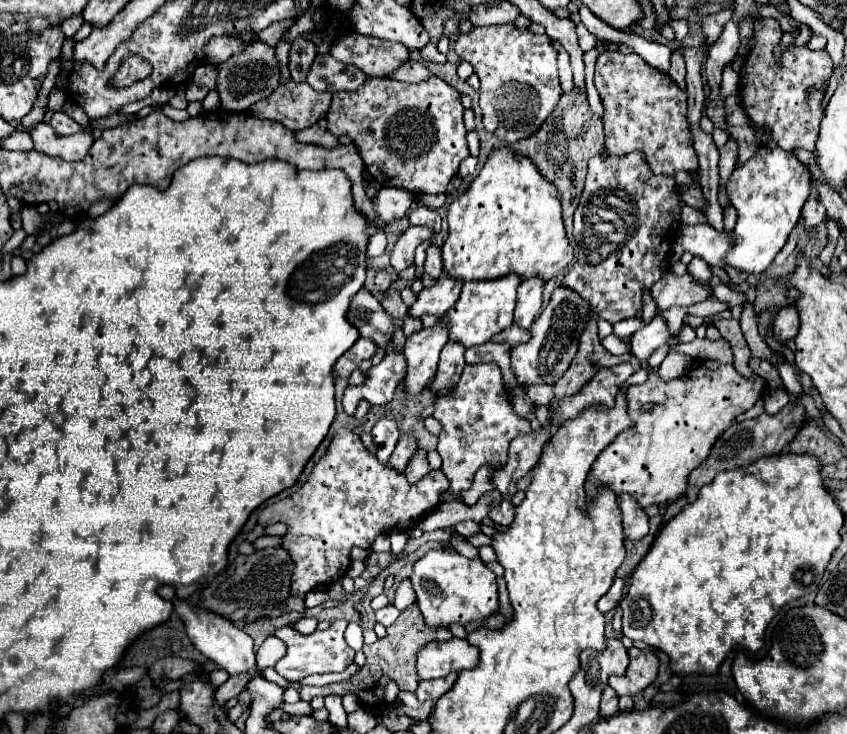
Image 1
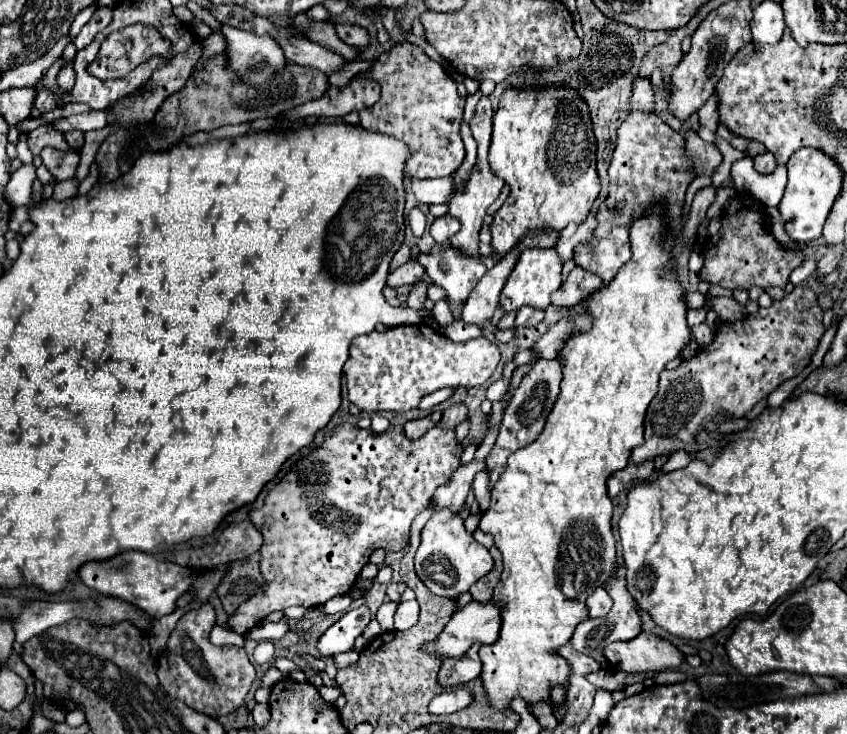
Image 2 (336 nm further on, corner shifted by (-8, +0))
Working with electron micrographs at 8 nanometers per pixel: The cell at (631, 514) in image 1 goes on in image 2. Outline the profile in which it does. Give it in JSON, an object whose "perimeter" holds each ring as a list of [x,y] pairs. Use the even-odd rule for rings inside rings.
{"perimeter":[[[646,461],[642,465],[628,463],[624,469],[616,471],[608,479],[608,493],[610,493],[610,497],[616,497],[620,491],[628,491],[628,489],[632,489],[638,483],[648,481],[652,477],[652,473],[654,473],[654,463],[652,461]]]}

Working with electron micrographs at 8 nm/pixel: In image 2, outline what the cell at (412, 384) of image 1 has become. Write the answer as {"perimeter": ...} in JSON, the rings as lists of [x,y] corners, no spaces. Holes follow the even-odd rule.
{"perimeter":[[[440,247],[434,255],[418,255],[418,261],[424,265],[430,279],[448,293],[448,305],[454,319],[460,319],[464,299],[468,299],[472,287],[480,283],[486,273],[486,267],[474,259],[466,257],[454,247]]]}

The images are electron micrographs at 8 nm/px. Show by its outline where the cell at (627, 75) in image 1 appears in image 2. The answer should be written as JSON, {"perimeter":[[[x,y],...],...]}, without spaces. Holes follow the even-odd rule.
{"perimeter":[[[636,77],[632,83],[632,97],[630,97],[630,111],[644,111],[654,113],[654,89],[648,77]]]}

